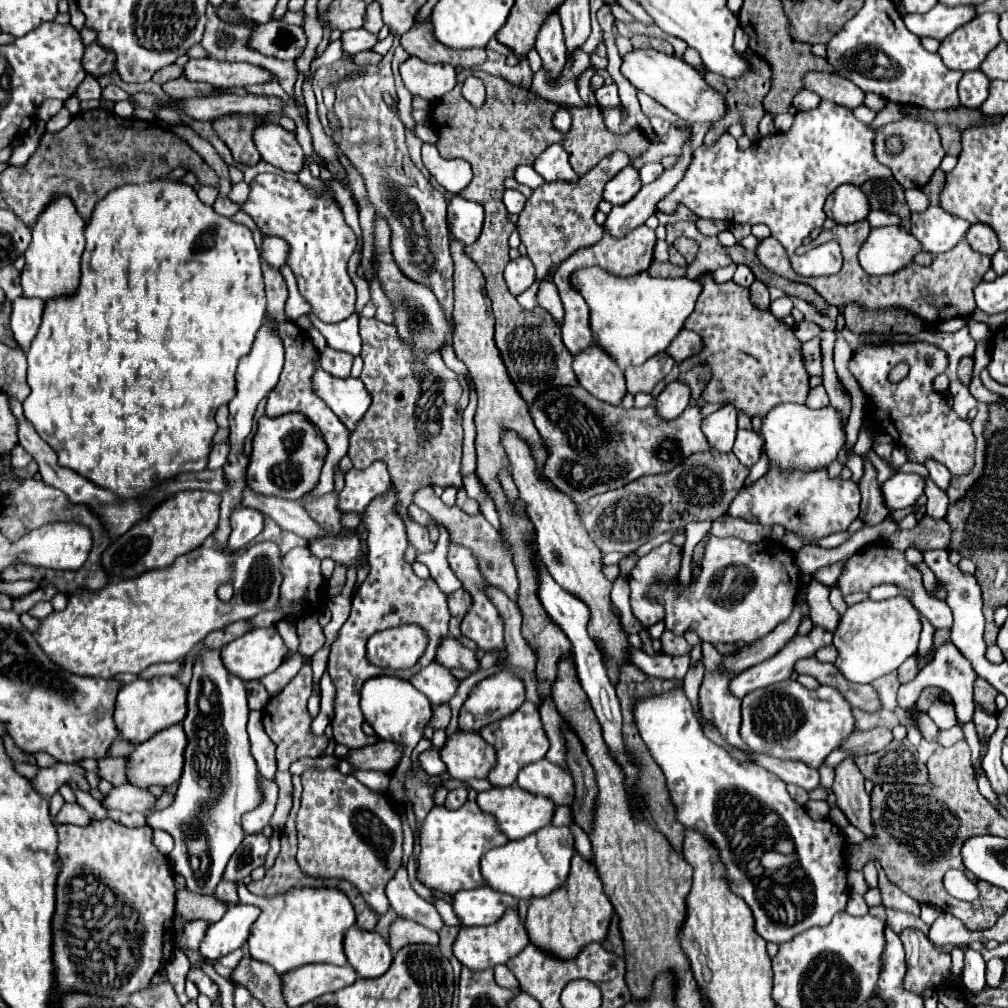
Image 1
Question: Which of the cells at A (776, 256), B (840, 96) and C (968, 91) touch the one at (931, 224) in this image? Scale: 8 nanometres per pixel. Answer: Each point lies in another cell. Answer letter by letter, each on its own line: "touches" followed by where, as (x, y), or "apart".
A: touches (951, 248)
B: apart
C: apart

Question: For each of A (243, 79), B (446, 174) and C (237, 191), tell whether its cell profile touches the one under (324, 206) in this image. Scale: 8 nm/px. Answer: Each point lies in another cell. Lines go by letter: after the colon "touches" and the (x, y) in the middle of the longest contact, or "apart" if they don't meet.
A: apart
B: apart
C: touches (247, 196)

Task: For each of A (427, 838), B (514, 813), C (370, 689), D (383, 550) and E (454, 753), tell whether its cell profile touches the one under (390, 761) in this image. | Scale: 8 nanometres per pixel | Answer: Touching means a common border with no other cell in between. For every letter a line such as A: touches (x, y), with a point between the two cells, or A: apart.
A: apart
B: apart
C: touches (401, 750)
D: touches (364, 745)
E: apart

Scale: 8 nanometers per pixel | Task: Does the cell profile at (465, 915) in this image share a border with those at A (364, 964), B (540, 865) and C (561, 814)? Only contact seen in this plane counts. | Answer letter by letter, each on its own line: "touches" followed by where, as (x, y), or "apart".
A: apart
B: touches (500, 891)
C: apart

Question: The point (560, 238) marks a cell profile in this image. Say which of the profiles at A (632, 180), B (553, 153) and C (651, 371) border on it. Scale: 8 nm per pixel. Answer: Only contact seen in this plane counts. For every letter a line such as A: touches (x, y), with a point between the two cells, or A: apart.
A: touches (611, 179)
B: touches (563, 180)
C: apart

